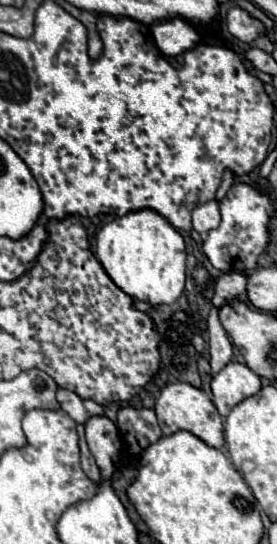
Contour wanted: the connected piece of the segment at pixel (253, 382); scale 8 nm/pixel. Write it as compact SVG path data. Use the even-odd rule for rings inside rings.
M228 363L218 375L212 377L212 401L222 417L226 417L234 405L256 395L260 389L260 377L242 363Z

